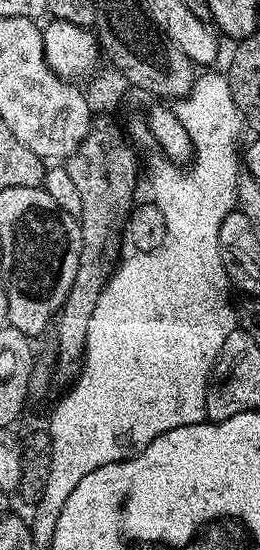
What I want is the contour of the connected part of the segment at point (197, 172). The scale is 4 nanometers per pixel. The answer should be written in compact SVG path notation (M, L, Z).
M215 71L200 72L195 78L194 87L184 97L178 98L173 105L177 119L181 119L181 127L185 127L185 131L189 131L191 152L193 154L189 164L186 167L180 167L174 161L158 159L159 161L155 161L151 165L150 200L159 208L161 215L165 219L166 231L163 245L155 253L132 252L130 254L131 258L128 261L120 260L118 262L117 268L112 272L111 278L107 280L107 285L97 299L97 307L93 307L93 319L89 321L87 348L83 351L81 368L78 370L78 372L80 371L79 378L76 379L75 386L56 403L55 410L51 413L49 432L51 434L51 442L53 443L53 463L49 471L49 483L45 487L43 497L39 501L34 502L33 505L35 518L30 518L29 521L32 530L39 531L39 528L43 525L43 521L53 523L57 519L61 519L61 507L65 507L65 499L69 499L69 495L73 495L73 487L77 487L77 483L81 483L81 479L85 479L85 475L89 475L89 471L97 471L97 467L105 467L109 463L127 461L130 457L137 456L145 447L149 447L149 443L153 443L153 439L157 439L157 435L161 435L165 431L173 431L177 427L200 424L207 416L206 397L208 386L211 384L212 373L215 369L215 361L218 359L219 352L224 347L230 333L237 329L237 309L236 306L235 309L231 306L233 286L227 279L227 272L221 259L219 230L215 227L203 229L203 209L216 209L216 214L219 215L228 212L230 205L227 204L230 201L232 204L237 184L235 164L238 161L240 164L241 161L239 149L239 125L241 126L241 121L237 116L239 108L233 99L233 91L226 76L222 72L211 72Z

